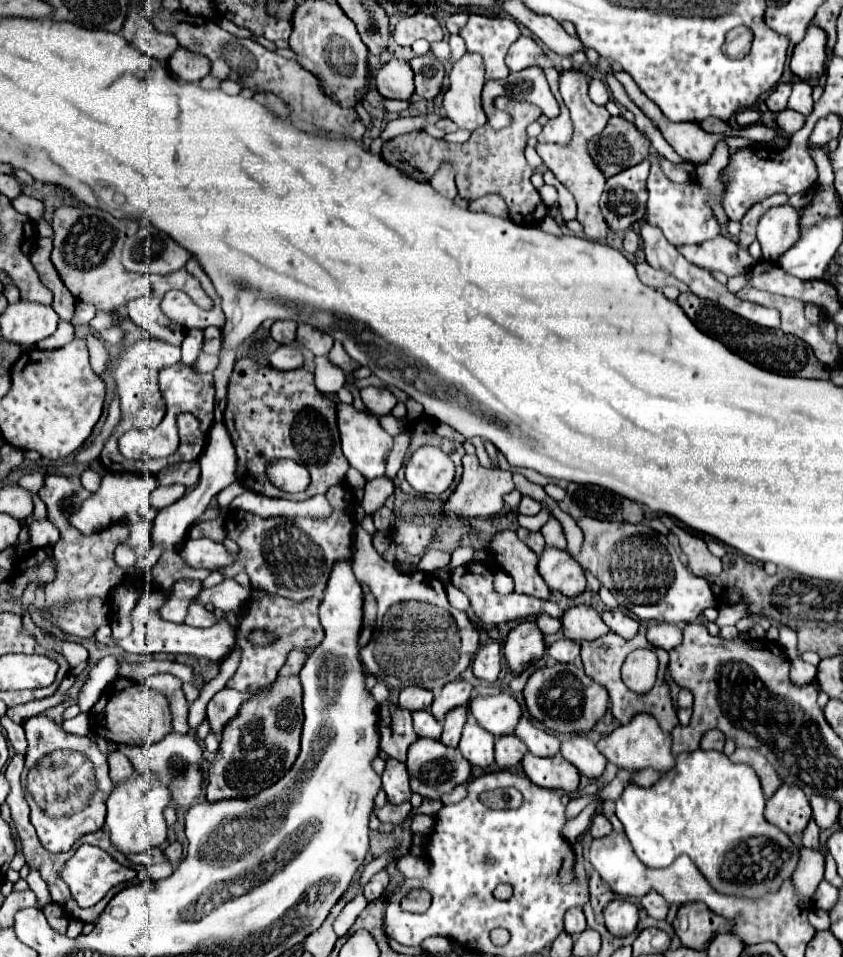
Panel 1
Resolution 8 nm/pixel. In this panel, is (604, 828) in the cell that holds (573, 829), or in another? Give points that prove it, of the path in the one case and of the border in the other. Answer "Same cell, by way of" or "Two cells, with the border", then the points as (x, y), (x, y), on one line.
Two cells, with the border (588, 830), (588, 827), (590, 827), (591, 820), (593, 819), (593, 816), (598, 811), (600, 811)

